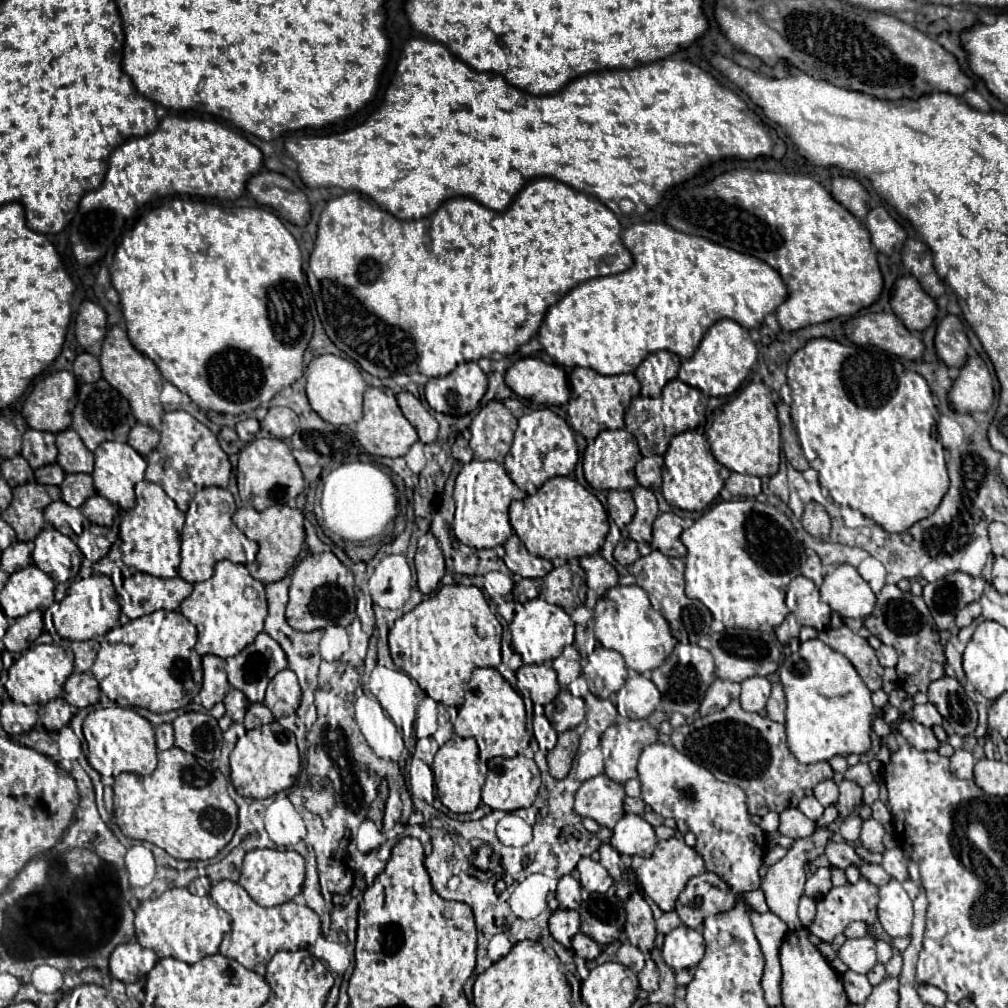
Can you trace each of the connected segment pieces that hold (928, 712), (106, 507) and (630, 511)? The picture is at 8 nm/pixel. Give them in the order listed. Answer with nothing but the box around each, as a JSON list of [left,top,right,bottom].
[[913,703,941,727],[81,495,119,527],[607,491,635,529]]

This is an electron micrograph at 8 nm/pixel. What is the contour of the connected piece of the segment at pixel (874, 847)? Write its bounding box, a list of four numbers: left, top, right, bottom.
[859,819,885,851]

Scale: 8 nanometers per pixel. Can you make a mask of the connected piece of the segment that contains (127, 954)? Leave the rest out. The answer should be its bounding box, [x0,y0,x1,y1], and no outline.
[109,943,157,983]

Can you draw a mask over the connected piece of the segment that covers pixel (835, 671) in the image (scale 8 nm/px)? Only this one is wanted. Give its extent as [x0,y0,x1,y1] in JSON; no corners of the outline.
[779,639,875,763]

